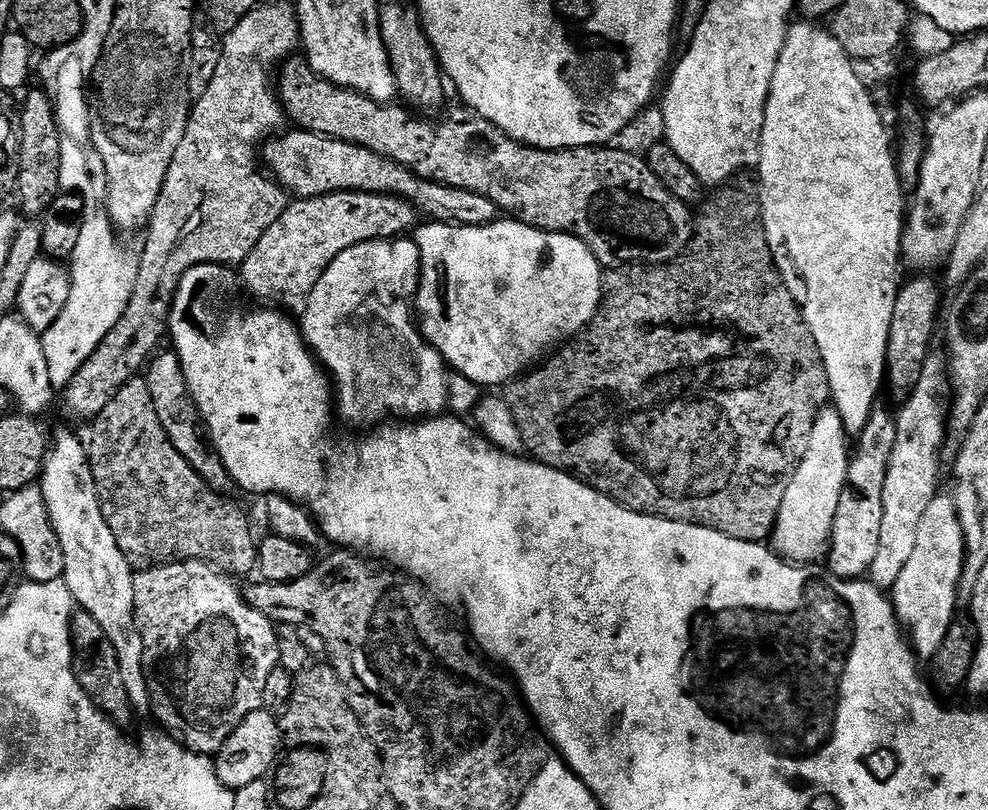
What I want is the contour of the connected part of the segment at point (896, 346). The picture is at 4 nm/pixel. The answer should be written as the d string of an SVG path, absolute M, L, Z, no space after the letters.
M916 274L913 277L913 280L905 279L900 285L900 292L894 302L894 318L890 322L890 342L886 350L886 384L889 389L892 387L893 394L900 396L899 398L907 398L914 390L914 386L922 374L922 366L928 355L933 351L932 335L935 332L937 335L938 321L942 316L940 288L931 280L933 277L928 274Z

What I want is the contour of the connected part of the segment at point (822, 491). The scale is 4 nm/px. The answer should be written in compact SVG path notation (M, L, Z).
M825 406L814 422L814 430L810 430L806 454L793 474L792 481L788 483L782 506L776 515L776 527L772 529L771 547L782 554L783 559L803 566L819 561L827 553L834 514L838 514L838 498L842 498L842 486L846 482L849 459L850 437L842 418L835 408Z

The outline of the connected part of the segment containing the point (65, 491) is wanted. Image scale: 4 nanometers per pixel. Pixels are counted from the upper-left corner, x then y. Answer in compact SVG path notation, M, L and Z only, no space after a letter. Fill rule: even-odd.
M60 432L51 437L44 465L40 469L38 487L62 546L64 585L70 590L73 601L83 611L94 614L102 630L106 630L106 638L114 642L118 666L122 666L126 694L133 709L147 709L148 687L142 662L142 634L134 614L134 568L118 542L114 542L114 534L110 534L106 518L102 518L102 506L98 502L88 450L77 433L75 436L72 432Z

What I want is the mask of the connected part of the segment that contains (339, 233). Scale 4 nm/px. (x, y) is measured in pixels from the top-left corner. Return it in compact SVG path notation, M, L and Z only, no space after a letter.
M335 192L329 196L315 196L309 200L297 199L289 203L288 209L262 234L258 246L250 250L250 254L239 265L238 276L244 279L244 288L264 306L279 306L281 309L303 309L308 303L308 296L314 290L318 278L346 250L355 244L371 240L395 240L411 233L418 224L416 208L408 200L400 196L383 196L380 192Z

